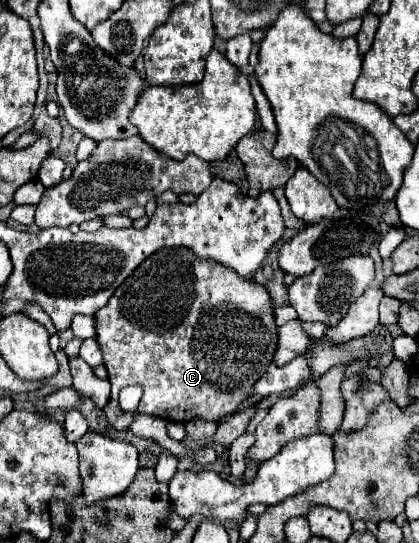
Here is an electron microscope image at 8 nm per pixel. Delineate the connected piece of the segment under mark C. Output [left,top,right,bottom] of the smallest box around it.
[94,248,278,430]

